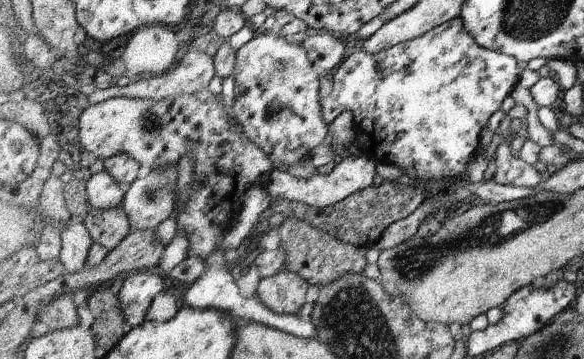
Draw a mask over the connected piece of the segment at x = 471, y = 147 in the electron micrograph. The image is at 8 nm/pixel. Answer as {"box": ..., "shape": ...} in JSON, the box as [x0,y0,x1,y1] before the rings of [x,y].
{"box":[322,17,517,194],"shape":[[[454,17],[423,35],[407,40],[379,53],[355,51],[342,59],[333,75],[331,93],[322,97],[322,115],[331,123],[342,111],[350,111],[355,129],[354,144],[365,156],[378,163],[397,165],[405,175],[416,179],[427,194],[442,188],[442,180],[463,176],[471,155],[477,152],[481,129],[489,117],[501,109],[503,99],[517,83],[517,61],[514,56],[484,48],[468,32],[462,17]]]}

